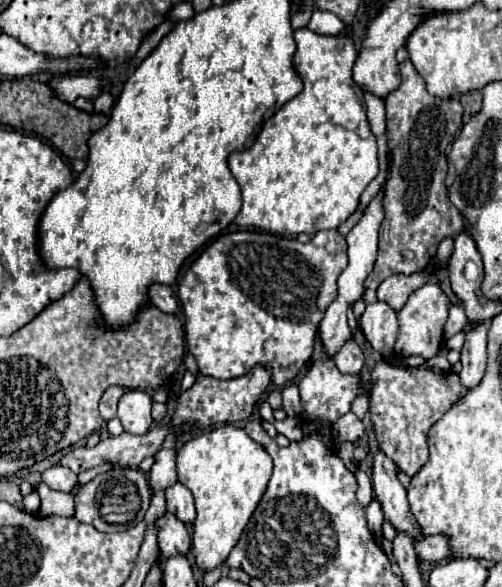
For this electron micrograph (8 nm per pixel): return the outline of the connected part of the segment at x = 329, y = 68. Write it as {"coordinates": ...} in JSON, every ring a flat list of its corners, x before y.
{"coordinates":[[308,27,296,29,294,39,298,45,294,65,304,81,304,89,264,123,250,149,236,151,228,159,230,171,242,189,242,209,236,215,236,225,288,237,296,237,298,233,314,235,320,229,336,229,356,211,362,191,378,175,376,137,366,119,362,93,352,79,352,67,358,57,354,41,348,33,326,37]]}

